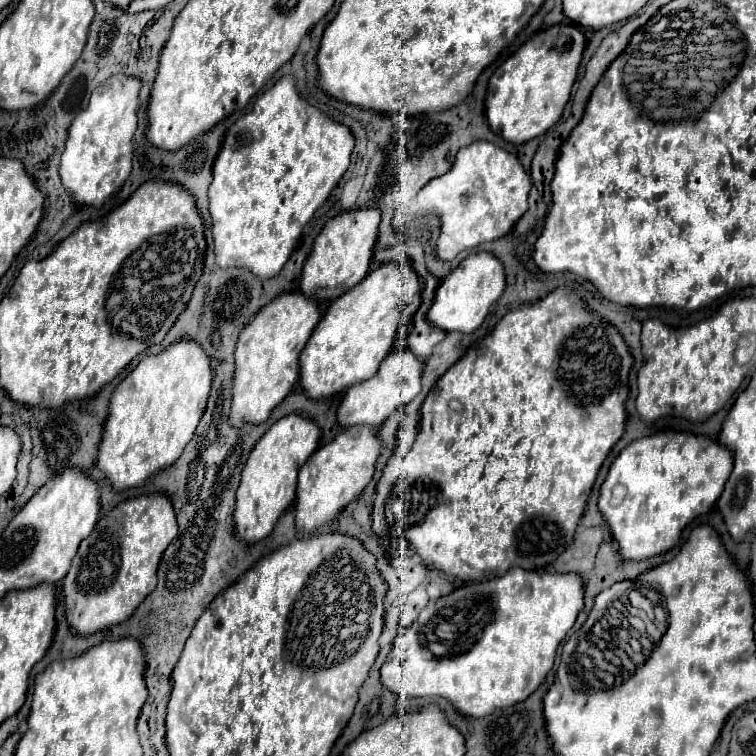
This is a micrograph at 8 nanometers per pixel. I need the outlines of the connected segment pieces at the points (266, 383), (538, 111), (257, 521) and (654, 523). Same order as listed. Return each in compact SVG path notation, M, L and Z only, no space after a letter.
M290 291L274 297L258 311L254 321L244 327L236 343L236 373L230 411L230 421L234 425L246 421L264 423L270 411L292 391L300 377L300 353L318 321L320 309L316 299L306 299L298 291Z
M560 23L534 33L488 81L486 117L490 129L502 139L520 145L552 127L568 103L584 49L586 35L574 23Z
M290 413L274 427L270 427L252 449L248 463L242 471L242 481L236 493L234 527L242 541L256 543L270 535L282 511L286 511L296 499L296 477L306 459L318 449L320 427L304 415Z
M662 431L632 441L628 447L624 447L622 453L614 459L602 483L600 499L598 499L598 509L608 521L612 537L620 545L620 555L624 559L642 561L672 549L678 543L682 529L694 517L704 515L714 507L718 495L722 495L722 487L726 485L726 479L730 477L732 469L734 469L732 451L704 435L694 435L684 431Z

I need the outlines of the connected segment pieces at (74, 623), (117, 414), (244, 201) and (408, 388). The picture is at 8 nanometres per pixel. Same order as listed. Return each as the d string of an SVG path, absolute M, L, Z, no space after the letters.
M162 493L122 501L102 517L82 541L64 579L62 591L70 627L80 635L90 635L126 621L144 597L154 591L160 557L176 535L176 515L170 499Z
M182 337L162 353L144 357L116 387L98 451L98 467L116 491L142 485L148 475L170 467L178 459L204 415L210 385L210 359L194 339Z
M284 75L268 91L264 91L252 111L228 129L222 149L214 161L214 179L208 199L218 267L248 269L262 279L274 277L288 261L304 225L312 219L314 211L328 199L334 185L346 173L352 149L352 131L302 99L296 89L294 75Z
M404 349L398 353L390 353L382 363L380 369L374 377L352 385L340 407L338 407L338 423L342 427L352 427L352 425L370 425L370 427L380 427L398 407L410 403L418 393L420 393L420 377L424 371L424 361L418 359L412 351Z

